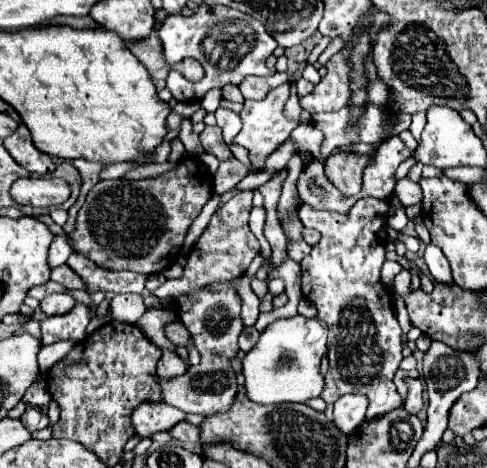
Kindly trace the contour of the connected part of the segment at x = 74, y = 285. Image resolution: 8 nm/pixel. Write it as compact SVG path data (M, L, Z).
M60 265L60 267L52 269L50 279L56 283L62 283L66 289L82 289L82 279L68 265Z

